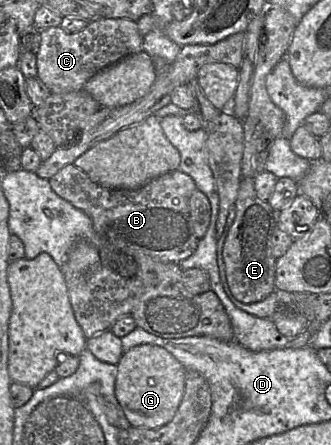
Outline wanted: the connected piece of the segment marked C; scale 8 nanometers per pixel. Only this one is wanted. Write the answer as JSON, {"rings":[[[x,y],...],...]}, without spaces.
{"rings":[[[100,18],[89,21],[79,32],[67,32],[61,26],[49,27],[40,31],[41,41],[37,54],[37,77],[50,89],[51,93],[61,94],[84,89],[85,84],[101,70],[121,59],[143,51],[143,36],[139,33],[137,21],[125,18]]]}

